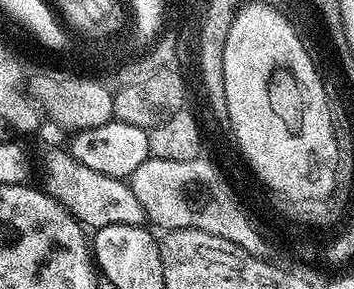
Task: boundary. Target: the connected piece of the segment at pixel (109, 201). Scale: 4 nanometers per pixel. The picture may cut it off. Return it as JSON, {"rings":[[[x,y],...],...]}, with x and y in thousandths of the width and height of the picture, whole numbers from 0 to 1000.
{"rings":[[[181,512],[161,516],[127,543],[133,612],[124,664],[155,685],[192,737],[240,782],[271,799],[305,779],[410,779],[415,754],[373,637],[362,623],[314,606],[280,606],[257,578],[234,578]]]}

